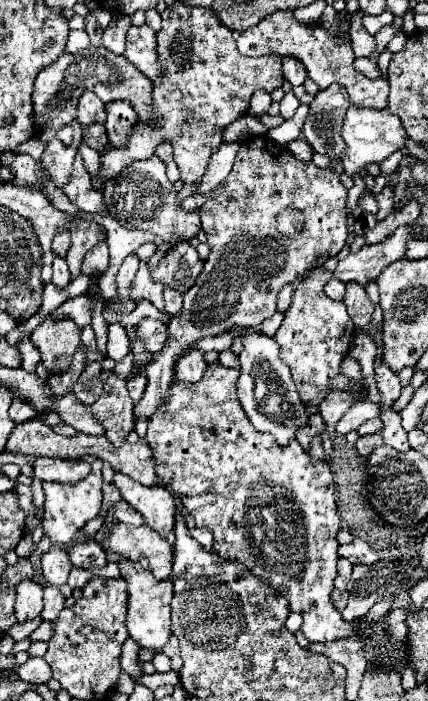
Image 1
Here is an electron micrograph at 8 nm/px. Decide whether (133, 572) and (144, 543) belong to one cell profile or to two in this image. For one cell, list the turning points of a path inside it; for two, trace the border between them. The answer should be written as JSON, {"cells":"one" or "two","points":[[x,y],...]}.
{"cells":"two","points":[[116,559],[127,557],[136,562],[139,561],[140,557],[143,557],[149,563],[152,573],[157,580],[170,580]]}

